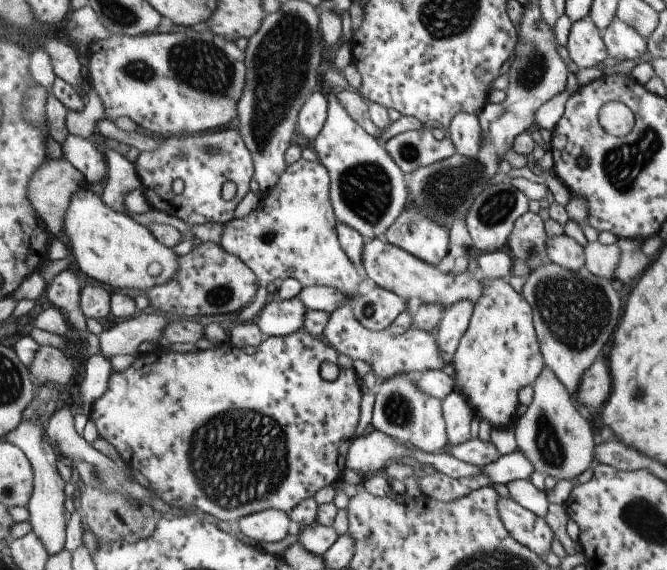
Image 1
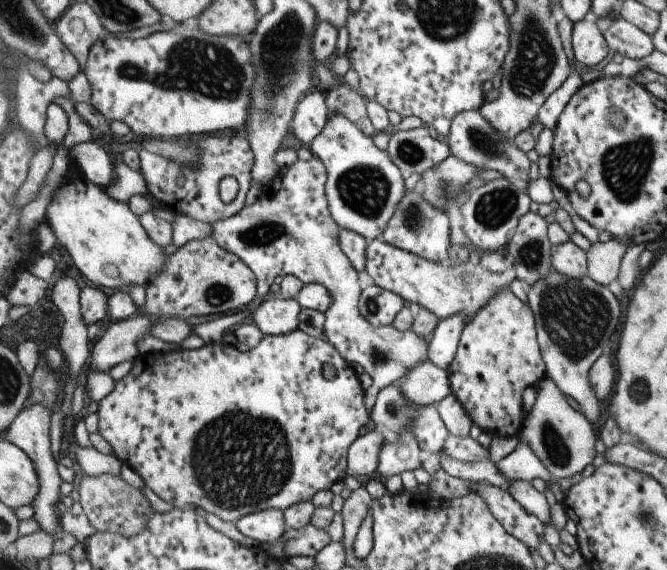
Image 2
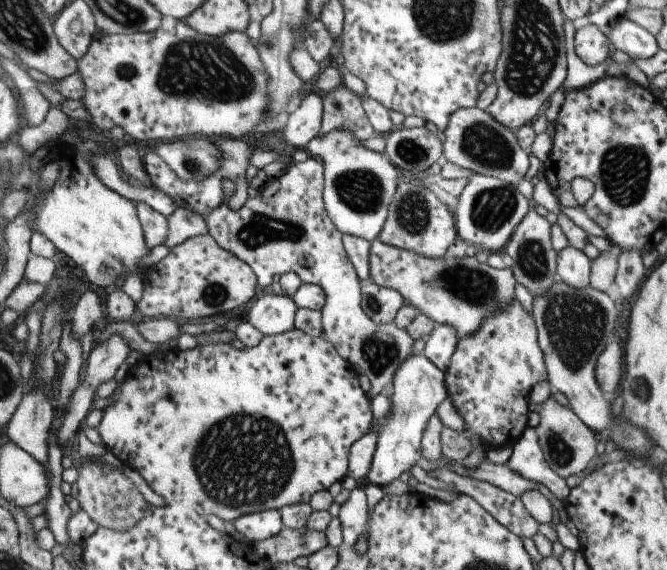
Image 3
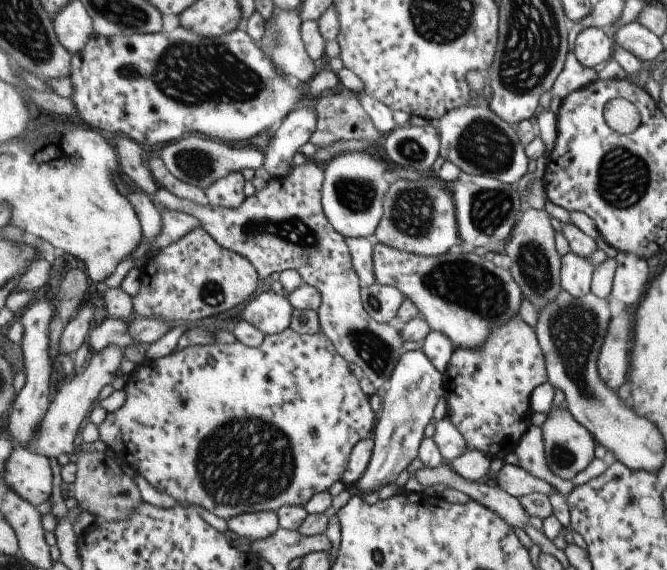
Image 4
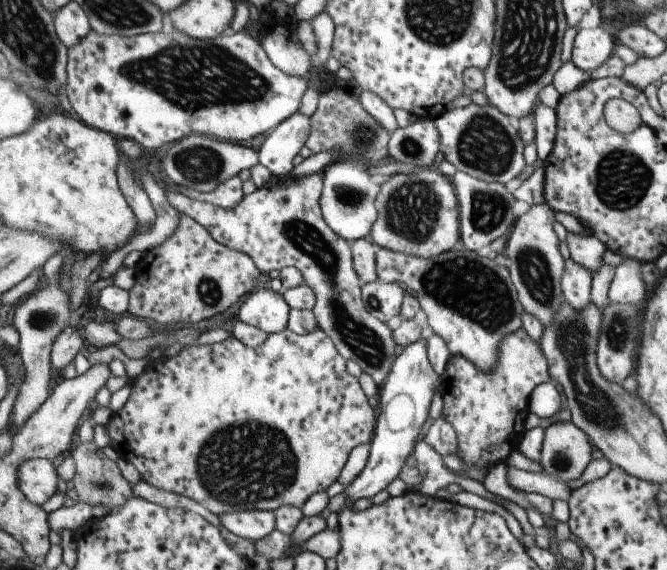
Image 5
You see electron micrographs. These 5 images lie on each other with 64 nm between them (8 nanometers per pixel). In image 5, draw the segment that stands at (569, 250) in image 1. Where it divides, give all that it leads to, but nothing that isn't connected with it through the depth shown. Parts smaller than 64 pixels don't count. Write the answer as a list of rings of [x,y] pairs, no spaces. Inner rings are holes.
[[[573,258],[566,261],[562,290],[569,306],[573,306],[577,312],[590,302],[591,279],[591,272],[585,266],[579,266]]]

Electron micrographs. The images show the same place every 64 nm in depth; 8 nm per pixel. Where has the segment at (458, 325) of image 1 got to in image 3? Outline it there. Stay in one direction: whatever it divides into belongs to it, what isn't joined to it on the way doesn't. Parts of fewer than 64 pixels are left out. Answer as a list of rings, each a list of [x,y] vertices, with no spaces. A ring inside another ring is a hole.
[[[441,324],[429,336],[421,352],[446,373],[453,355],[457,352],[458,344],[457,330],[451,328],[449,324]]]

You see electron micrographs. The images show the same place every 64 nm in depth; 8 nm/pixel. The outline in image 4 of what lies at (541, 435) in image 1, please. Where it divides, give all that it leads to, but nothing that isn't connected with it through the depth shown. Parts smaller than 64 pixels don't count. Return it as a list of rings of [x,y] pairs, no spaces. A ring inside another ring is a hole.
[[[553,408],[548,413],[546,420],[541,426],[541,430],[543,431],[546,459],[549,468],[557,476],[561,476],[565,480],[573,480],[577,473],[581,472],[593,460],[594,440],[591,434],[575,420],[575,416],[573,416],[568,408]]]

